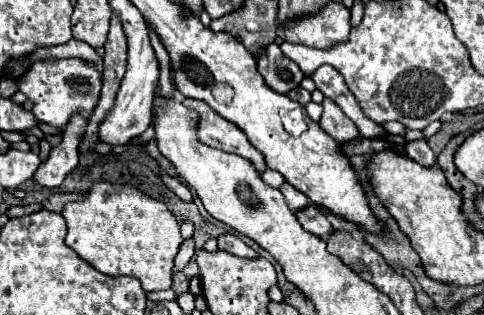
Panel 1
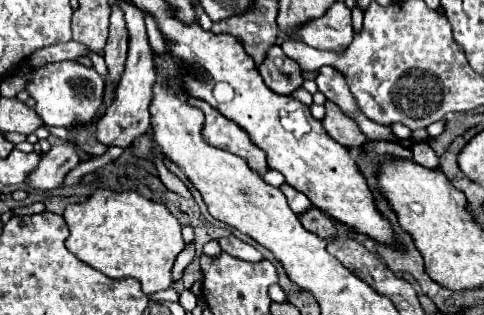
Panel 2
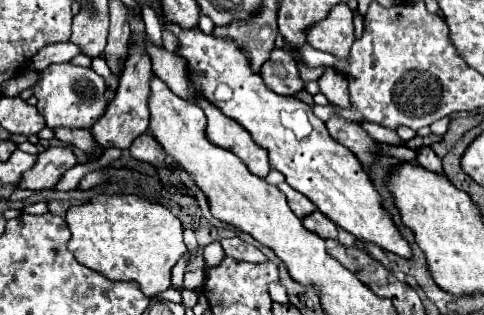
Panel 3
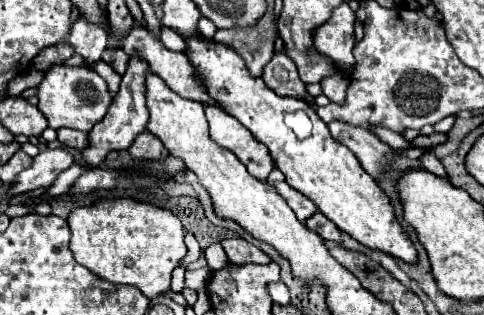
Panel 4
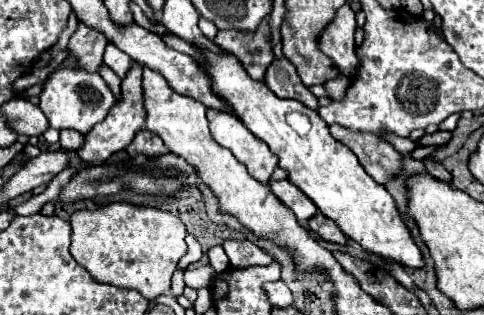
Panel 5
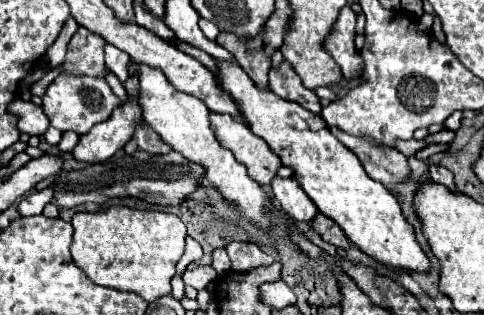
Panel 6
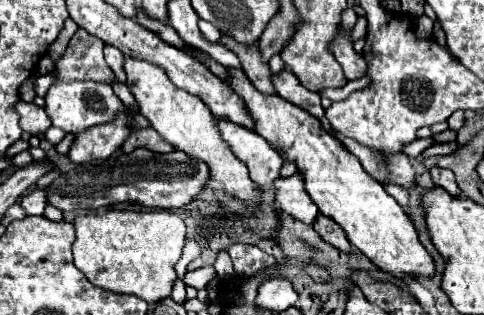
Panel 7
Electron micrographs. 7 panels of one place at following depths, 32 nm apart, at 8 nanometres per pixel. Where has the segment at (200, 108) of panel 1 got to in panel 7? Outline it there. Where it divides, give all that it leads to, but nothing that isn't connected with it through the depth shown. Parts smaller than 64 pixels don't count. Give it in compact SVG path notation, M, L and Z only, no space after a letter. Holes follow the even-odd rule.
M218 120L222 138L230 144L232 152L246 164L250 178L260 188L274 188L274 180L280 178L282 156L260 134L250 132L230 120Z

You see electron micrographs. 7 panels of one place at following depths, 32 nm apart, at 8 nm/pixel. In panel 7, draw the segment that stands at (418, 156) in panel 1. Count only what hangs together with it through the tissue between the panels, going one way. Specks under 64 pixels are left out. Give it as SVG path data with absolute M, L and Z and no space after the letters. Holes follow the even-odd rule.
M432 168L432 170L430 170L430 174L432 174L434 184L436 184L436 186L442 186L444 190L448 190L448 192L450 192L450 196L454 196L454 198L460 198L460 196L462 196L462 192L460 192L460 188L458 188L458 184L456 184L456 180L454 180L452 170Z

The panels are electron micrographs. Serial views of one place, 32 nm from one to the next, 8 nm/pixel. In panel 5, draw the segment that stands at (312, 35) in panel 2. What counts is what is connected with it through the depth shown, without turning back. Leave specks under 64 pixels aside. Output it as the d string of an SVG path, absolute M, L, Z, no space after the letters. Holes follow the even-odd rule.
M348 4L338 10L336 18L328 24L322 38L318 40L320 50L330 56L340 72L346 78L356 76L356 68L360 66L360 60L356 60L356 44L354 44L354 32L356 32L356 16Z

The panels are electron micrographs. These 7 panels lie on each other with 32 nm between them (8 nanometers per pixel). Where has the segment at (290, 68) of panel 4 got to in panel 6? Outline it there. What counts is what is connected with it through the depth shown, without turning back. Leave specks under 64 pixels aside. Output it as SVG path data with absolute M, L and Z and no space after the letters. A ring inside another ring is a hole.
M282 62L278 68L270 70L270 90L284 100L300 102L310 112L320 114L320 108L322 108L320 98L316 96L314 90L308 90L300 84L296 72L286 62Z

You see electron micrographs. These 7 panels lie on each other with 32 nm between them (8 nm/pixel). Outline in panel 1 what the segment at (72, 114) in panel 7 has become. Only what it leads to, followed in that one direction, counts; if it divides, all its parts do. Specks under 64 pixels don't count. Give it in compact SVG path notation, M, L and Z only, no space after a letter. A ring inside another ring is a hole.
M68 58L68 60L44 60L30 66L30 70L20 78L20 92L24 92L32 102L32 112L44 124L64 128L72 114L80 114L84 118L92 116L92 108L96 108L96 100L100 98L102 74L94 66L86 66L84 60Z

